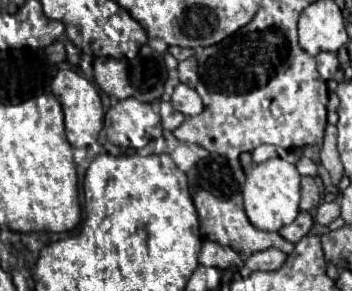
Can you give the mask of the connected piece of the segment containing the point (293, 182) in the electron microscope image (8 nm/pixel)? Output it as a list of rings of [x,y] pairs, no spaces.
[[[273,157],[265,163],[253,165],[243,187],[245,213],[249,221],[263,231],[279,231],[281,227],[293,223],[299,213],[299,181],[301,175],[295,165],[283,161],[281,157]]]

